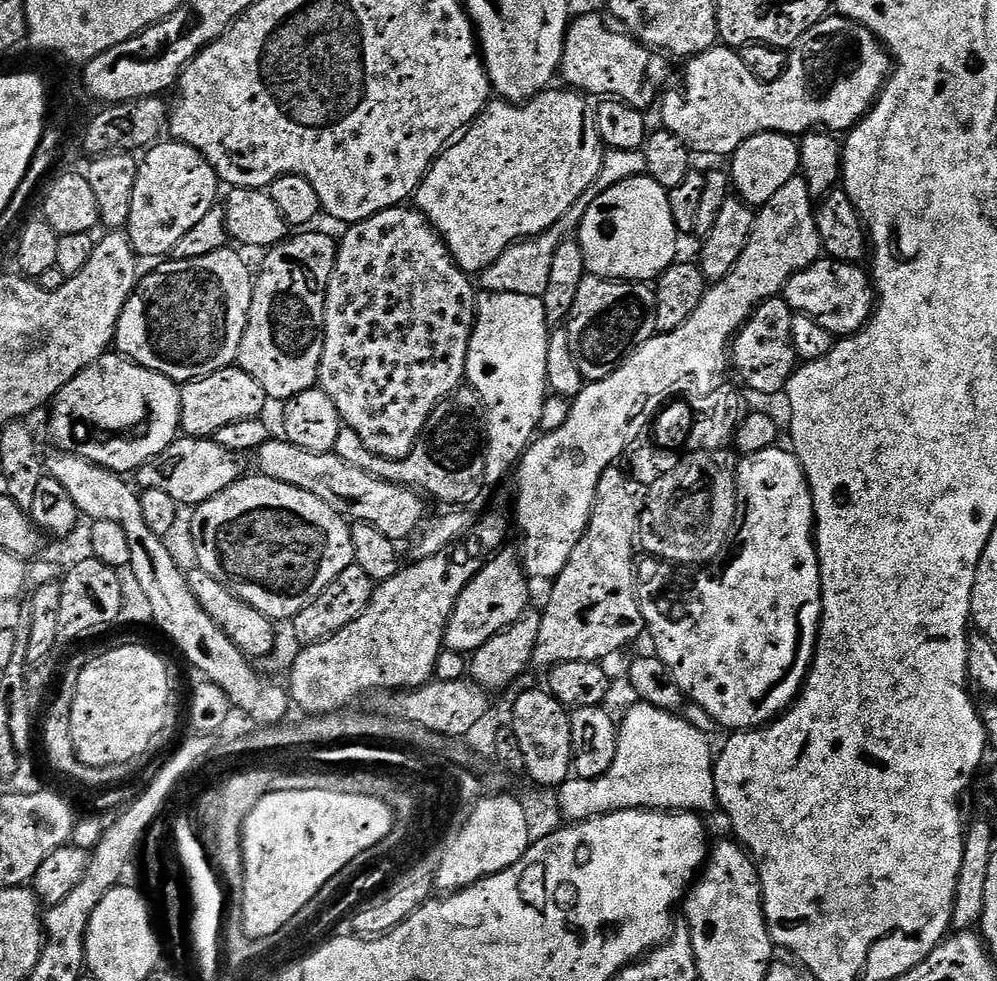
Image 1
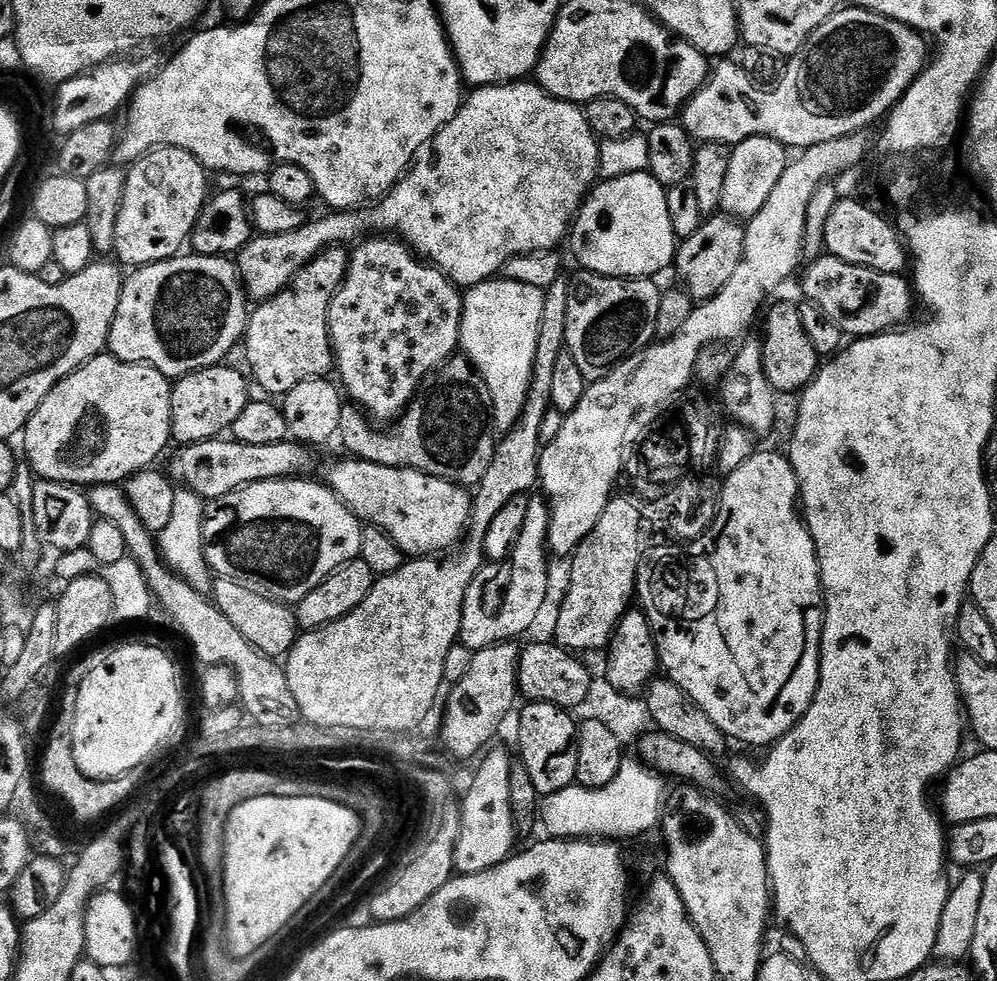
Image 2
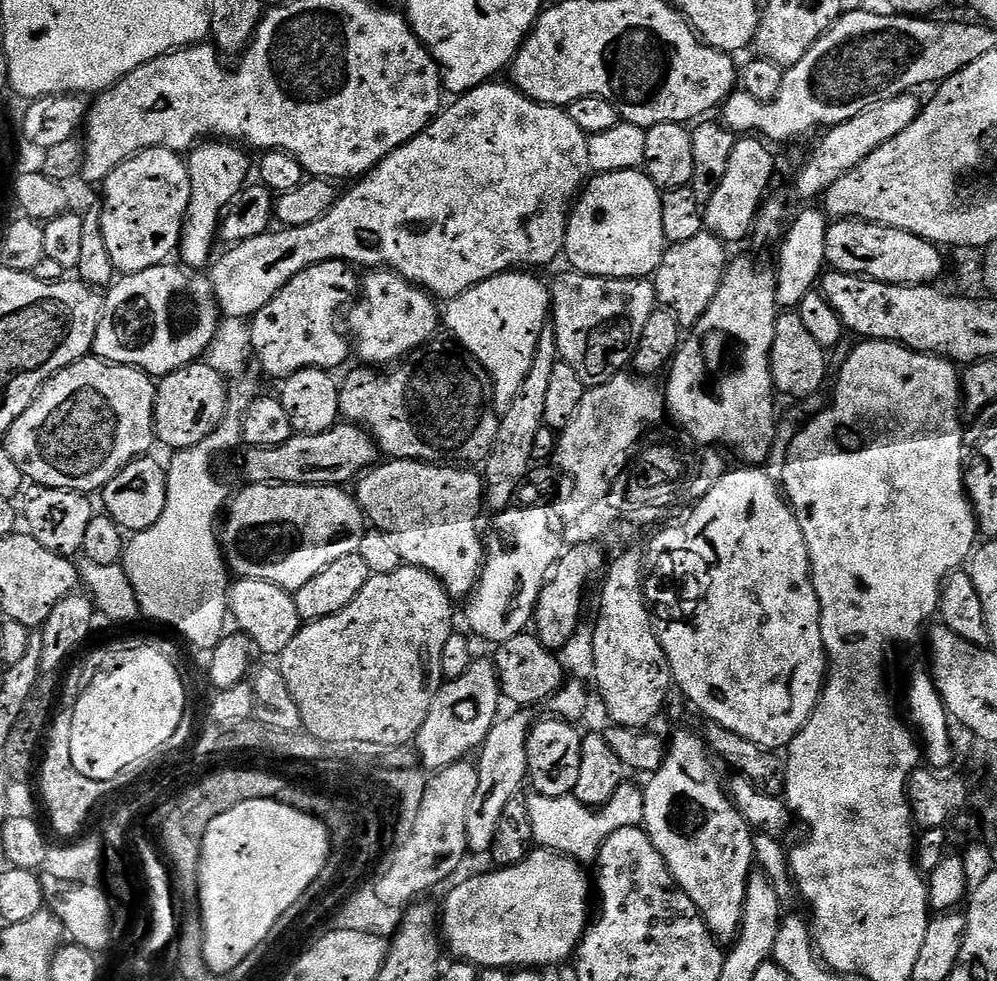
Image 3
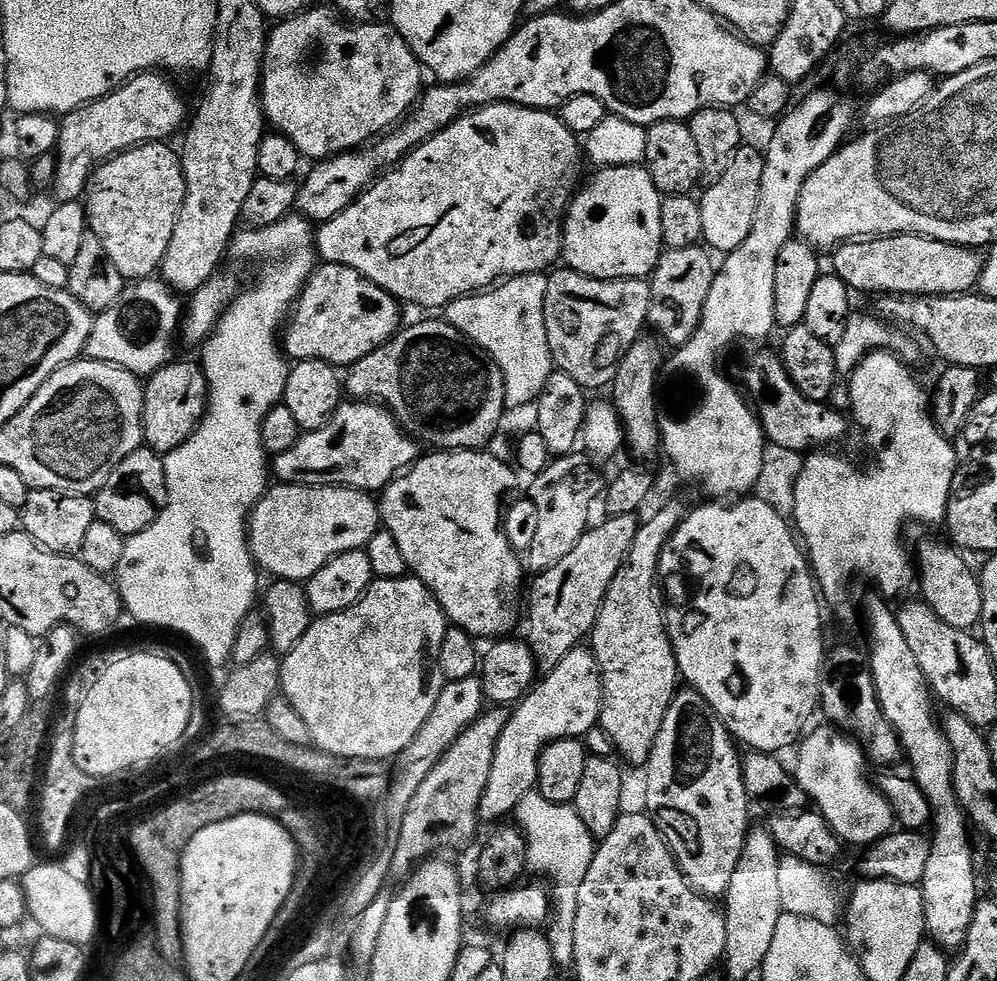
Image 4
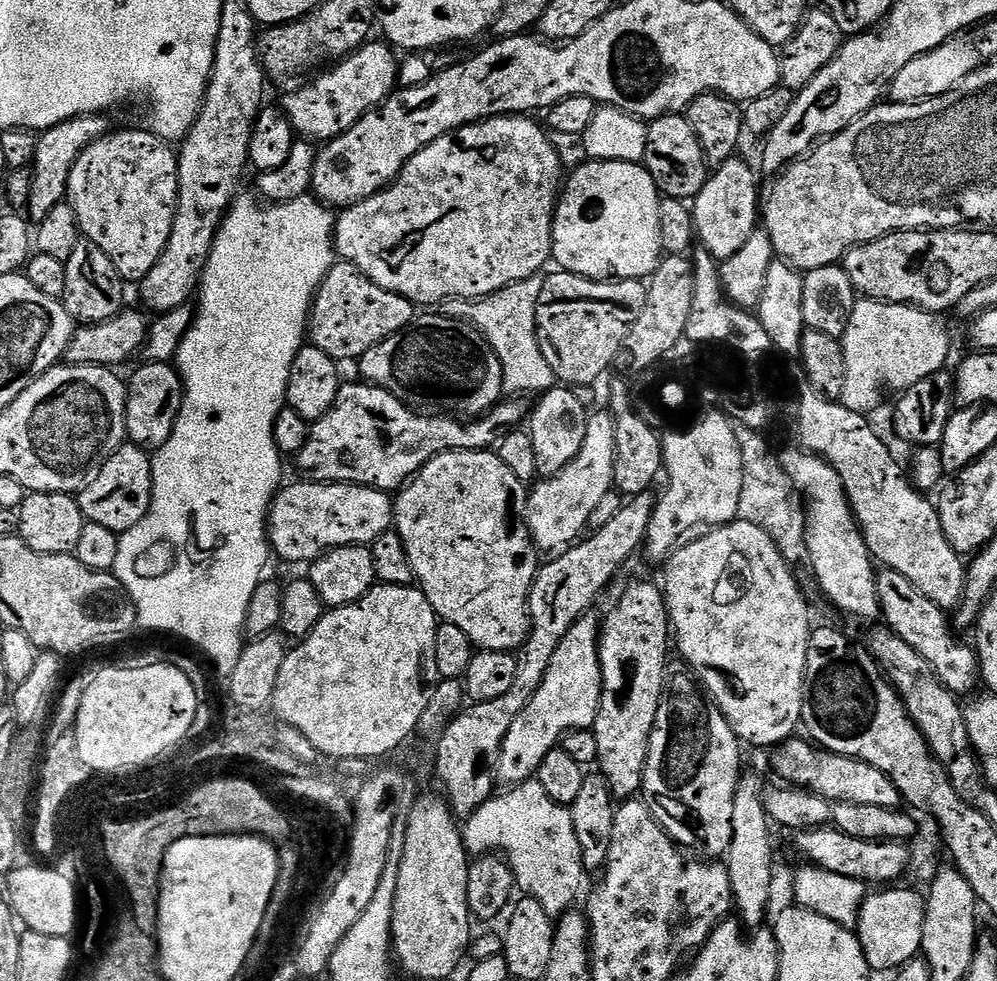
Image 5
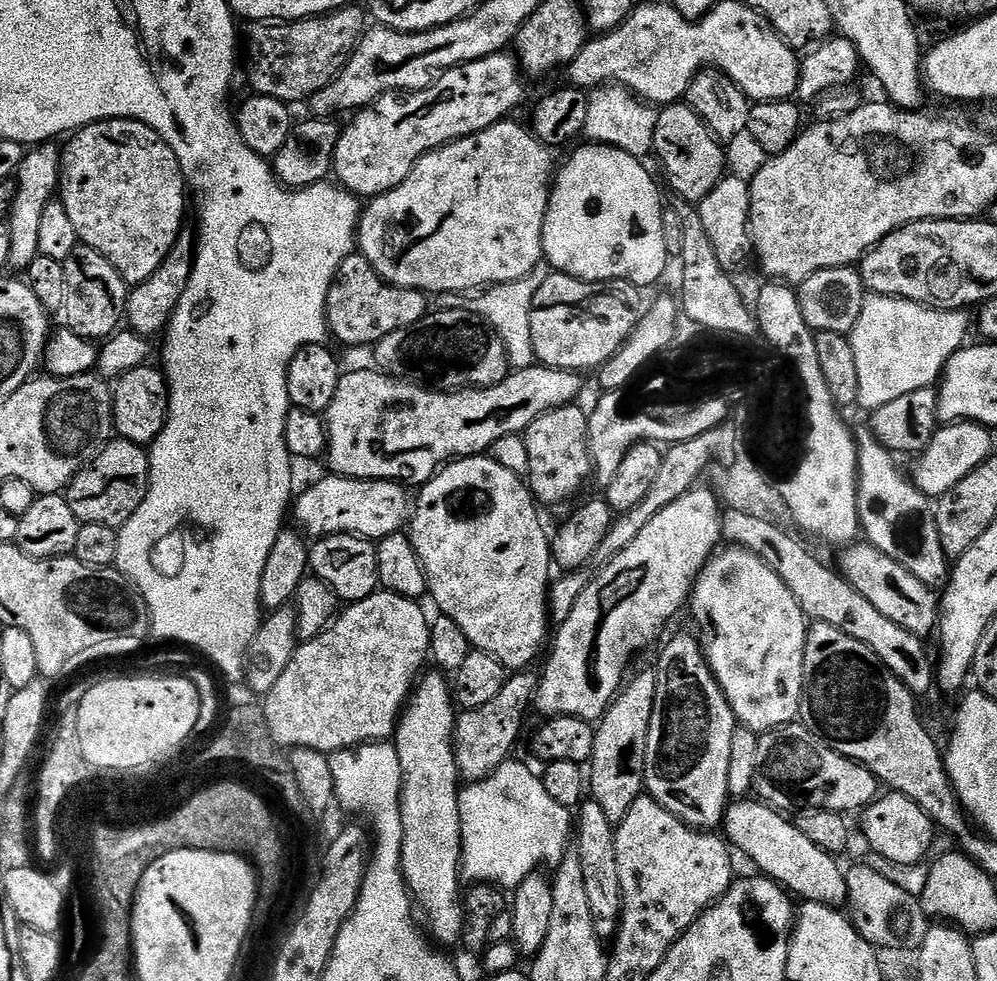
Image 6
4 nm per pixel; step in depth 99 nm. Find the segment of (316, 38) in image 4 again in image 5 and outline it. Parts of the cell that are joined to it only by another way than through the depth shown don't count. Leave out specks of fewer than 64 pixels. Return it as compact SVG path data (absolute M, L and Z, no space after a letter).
M369 42L362 45L358 51L351 52L349 56L343 57L324 70L329 72L321 71L304 82L309 84L301 83L297 92L290 93L282 101L288 120L301 137L312 142L333 140L334 137L350 130L350 126L354 126L354 122L358 122L358 118L365 116L369 110L379 108L387 96L397 91L397 53L387 43L379 43Z

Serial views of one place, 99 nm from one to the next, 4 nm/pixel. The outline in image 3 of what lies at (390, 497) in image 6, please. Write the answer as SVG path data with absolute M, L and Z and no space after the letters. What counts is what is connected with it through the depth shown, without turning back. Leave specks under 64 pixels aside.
M249 483L247 487L231 497L218 536L225 561L239 579L274 582L295 594L338 558L359 553L366 513L351 491L331 484Z

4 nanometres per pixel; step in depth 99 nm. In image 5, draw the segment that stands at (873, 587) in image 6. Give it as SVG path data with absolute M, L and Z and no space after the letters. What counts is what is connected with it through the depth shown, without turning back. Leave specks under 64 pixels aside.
M881 571L876 577L876 585L880 595L880 610L887 627L896 632L902 642L914 646L914 650L918 650L918 654L922 654L926 662L930 662L941 684L957 694L974 691L976 684L978 688L981 683L980 662L975 647L968 645L967 648L962 641L956 640L957 633L949 617L948 620L944 617L947 616L945 609L930 602L930 598L926 598L926 594L922 594L922 590L918 590L918 586L910 582L910 578L902 578L902 574L897 572Z

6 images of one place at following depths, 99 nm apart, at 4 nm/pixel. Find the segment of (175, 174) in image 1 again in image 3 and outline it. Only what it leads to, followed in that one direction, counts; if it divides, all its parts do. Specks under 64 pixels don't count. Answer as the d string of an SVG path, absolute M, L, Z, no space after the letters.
M147 148L146 151L130 157L129 160L117 166L104 180L102 191L104 191L104 208L99 209L102 238L106 238L106 250L110 250L110 262L114 262L117 273L145 272L159 264L169 263L173 259L174 253L179 249L180 235L184 229L184 216L190 206L190 174L188 173L185 157L179 152L171 152L168 148Z

